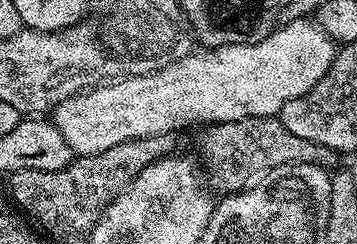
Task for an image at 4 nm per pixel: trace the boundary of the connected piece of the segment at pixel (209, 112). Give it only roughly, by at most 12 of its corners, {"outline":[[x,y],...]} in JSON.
{"outline":[[316,19],[68,96],[74,154],[252,116],[327,74]]}

